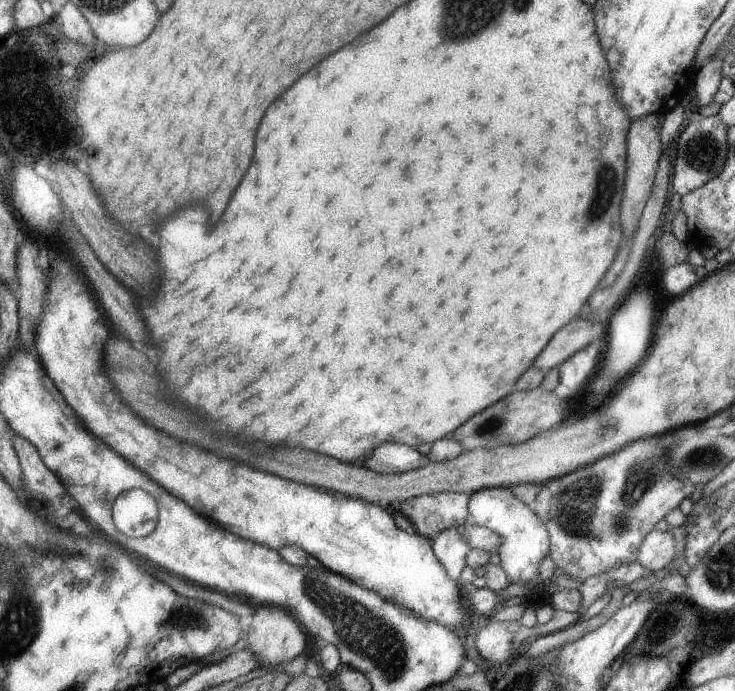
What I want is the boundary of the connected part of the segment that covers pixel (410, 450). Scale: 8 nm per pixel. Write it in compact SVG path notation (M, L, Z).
M386 443L376 448L362 464L380 474L402 474L425 467L430 464L430 460L415 447L402 443Z

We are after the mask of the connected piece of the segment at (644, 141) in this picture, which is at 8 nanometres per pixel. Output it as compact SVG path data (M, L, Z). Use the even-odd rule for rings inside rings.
M656 113L647 114L646 117L638 117L631 119L631 128L628 133L628 172L627 185L624 186L622 200L622 224L623 233L626 235L624 241L634 236L638 229L638 220L641 220L640 214L643 214L647 206L647 200L651 197L652 189L654 188L654 176L658 173L659 161L662 160L662 128L663 124L659 120L660 116Z

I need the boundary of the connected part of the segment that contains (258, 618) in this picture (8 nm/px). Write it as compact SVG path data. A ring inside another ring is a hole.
M272 605L258 607L252 620L248 638L245 639L249 642L249 647L246 648L252 649L257 654L259 668L288 662L304 650L306 636L302 632L302 626L283 608Z

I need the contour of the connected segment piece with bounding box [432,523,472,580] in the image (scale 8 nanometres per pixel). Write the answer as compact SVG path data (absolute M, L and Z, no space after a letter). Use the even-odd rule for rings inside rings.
M467 523L460 526L452 527L451 529L443 530L438 536L435 536L432 546L436 546L436 554L440 554L440 562L444 562L444 566L448 566L448 574L452 574L452 579L460 578L460 572L467 566L467 554L471 552L471 543L465 537L465 526L470 526Z

